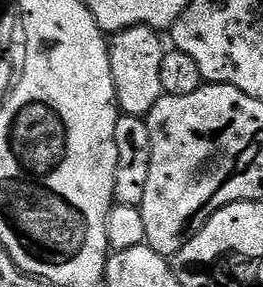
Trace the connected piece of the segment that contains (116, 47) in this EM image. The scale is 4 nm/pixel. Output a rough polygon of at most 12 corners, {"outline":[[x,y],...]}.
{"outline":[[139,25],[111,34],[119,112],[147,118],[165,96],[166,45]]}

